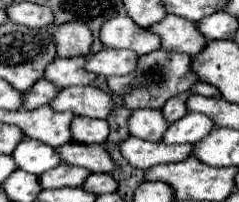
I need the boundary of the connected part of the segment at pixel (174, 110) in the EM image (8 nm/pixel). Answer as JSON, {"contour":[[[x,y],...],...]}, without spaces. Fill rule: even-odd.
{"contour":[[[182,93],[182,95],[176,95],[176,97],[166,101],[166,105],[162,107],[162,113],[164,113],[168,123],[174,123],[174,121],[178,121],[180,117],[186,115],[186,105],[184,103],[186,103],[188,97],[190,97],[190,93]]]}

